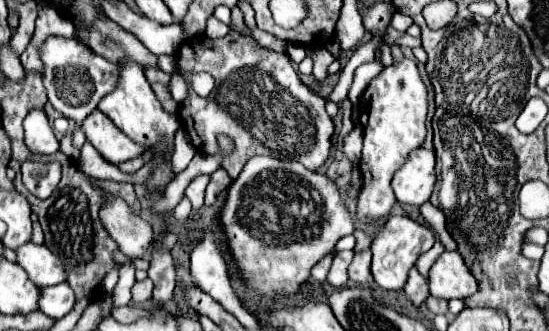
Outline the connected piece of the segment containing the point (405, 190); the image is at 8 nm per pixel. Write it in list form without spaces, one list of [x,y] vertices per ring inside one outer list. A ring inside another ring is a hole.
[[[418,147],[408,155],[408,163],[400,167],[392,179],[392,189],[398,203],[420,205],[426,203],[434,191],[434,151]]]

